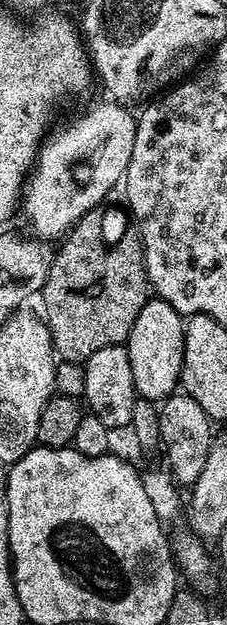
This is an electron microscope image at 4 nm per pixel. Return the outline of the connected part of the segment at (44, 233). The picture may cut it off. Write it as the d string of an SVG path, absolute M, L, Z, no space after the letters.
M104 101L86 109L82 115L74 117L67 125L56 129L42 142L37 160L30 171L23 188L21 211L25 213L32 229L38 238L51 241L53 237L64 236L72 226L96 207L102 206L113 190L127 173L131 161L131 145L135 145L137 121L130 108L119 103Z

